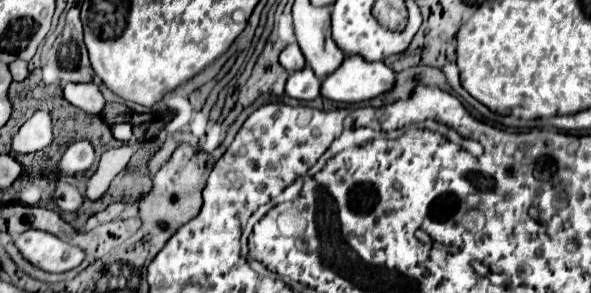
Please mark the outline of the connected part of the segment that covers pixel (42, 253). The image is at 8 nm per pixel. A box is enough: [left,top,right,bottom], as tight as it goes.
[16,229,86,273]

